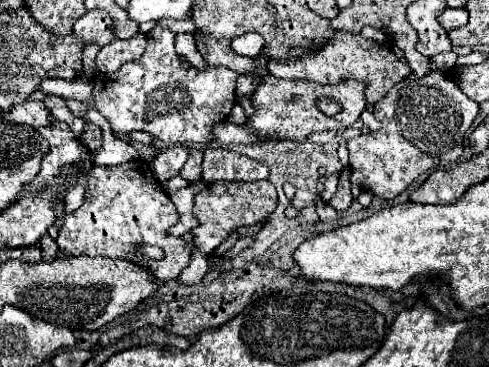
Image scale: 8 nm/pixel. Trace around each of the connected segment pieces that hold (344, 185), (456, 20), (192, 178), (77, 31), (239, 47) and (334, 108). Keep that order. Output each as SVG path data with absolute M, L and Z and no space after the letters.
M349 168L341 170L341 178L339 178L339 188L335 192L335 196L329 200L329 204L337 210L343 212L351 206L353 198L351 198L351 182L349 182Z
M445 8L445 10L437 16L437 22L439 22L445 30L461 28L461 26L467 22L467 10L465 10L465 8Z
M197 148L189 150L189 158L181 170L181 176L189 182L197 182L201 180L201 160L203 160L203 152Z
M93 10L81 16L73 26L73 34L83 38L87 44L99 44L99 46L107 46L115 40L113 20L109 14L101 10Z
M249 32L235 37L231 42L231 48L239 55L255 58L263 50L265 40L257 32Z
M319 98L319 100L317 100L317 108L319 108L323 114L327 114L327 116L341 112L341 106L339 106L337 102L329 100L329 98Z

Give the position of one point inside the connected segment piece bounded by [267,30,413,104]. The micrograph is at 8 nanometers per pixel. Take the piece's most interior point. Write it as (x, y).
(349, 55)

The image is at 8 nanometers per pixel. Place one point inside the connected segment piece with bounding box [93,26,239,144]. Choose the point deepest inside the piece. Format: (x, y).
(158, 94)

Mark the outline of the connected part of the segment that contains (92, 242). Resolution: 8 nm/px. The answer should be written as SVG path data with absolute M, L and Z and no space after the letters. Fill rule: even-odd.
M127 162L119 166L93 166L87 184L89 198L79 210L69 214L59 230L57 246L59 258L63 256L109 256L125 258L155 276L157 280L173 280L189 264L193 254L193 242L185 242L179 236L171 236L167 230L179 222L179 215L171 198L153 178L147 162ZM137 246L159 246L165 256L163 260L151 260L149 264L141 262Z

